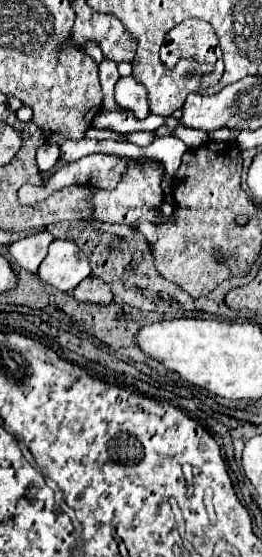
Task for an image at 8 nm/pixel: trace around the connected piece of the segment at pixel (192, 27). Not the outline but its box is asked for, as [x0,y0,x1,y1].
[161,19,223,87]

